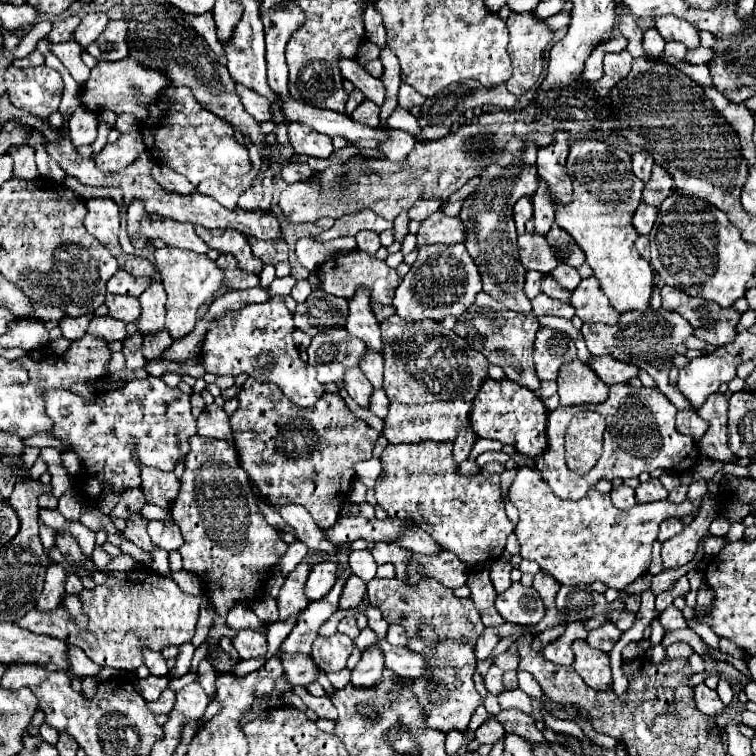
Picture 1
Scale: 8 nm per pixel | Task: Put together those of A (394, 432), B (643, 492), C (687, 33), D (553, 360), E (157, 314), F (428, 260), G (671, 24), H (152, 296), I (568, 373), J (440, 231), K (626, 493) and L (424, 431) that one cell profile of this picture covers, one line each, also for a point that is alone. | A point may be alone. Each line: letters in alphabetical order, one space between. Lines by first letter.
A L
B
C G
D
E H
F
I
J
K

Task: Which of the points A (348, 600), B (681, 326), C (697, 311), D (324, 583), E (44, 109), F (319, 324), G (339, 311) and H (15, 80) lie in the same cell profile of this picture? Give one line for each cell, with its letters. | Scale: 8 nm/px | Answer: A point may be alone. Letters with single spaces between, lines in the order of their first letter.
A
B
C
D
E H
F G

